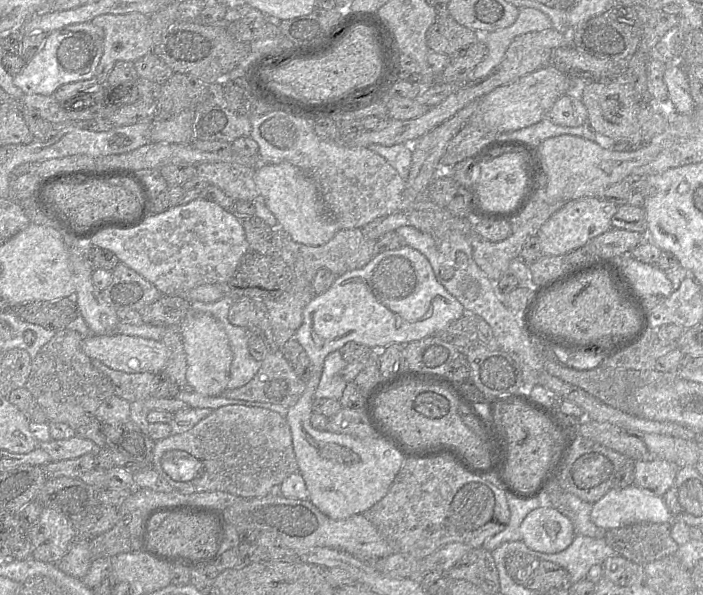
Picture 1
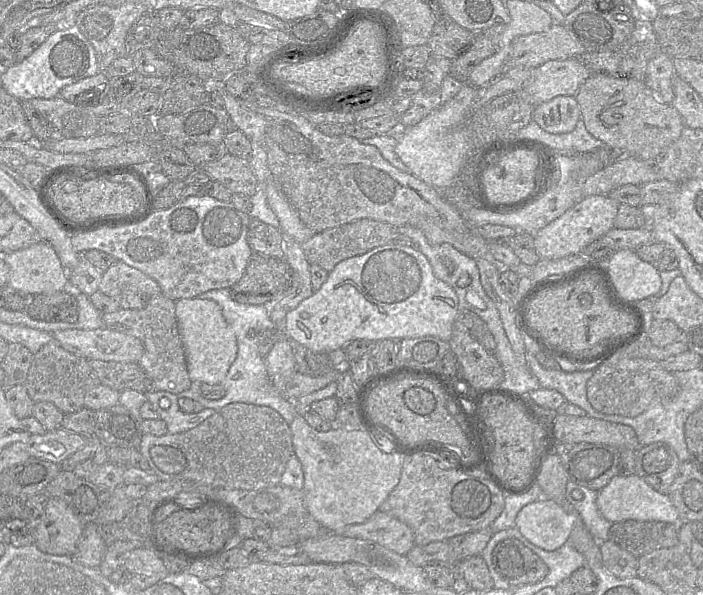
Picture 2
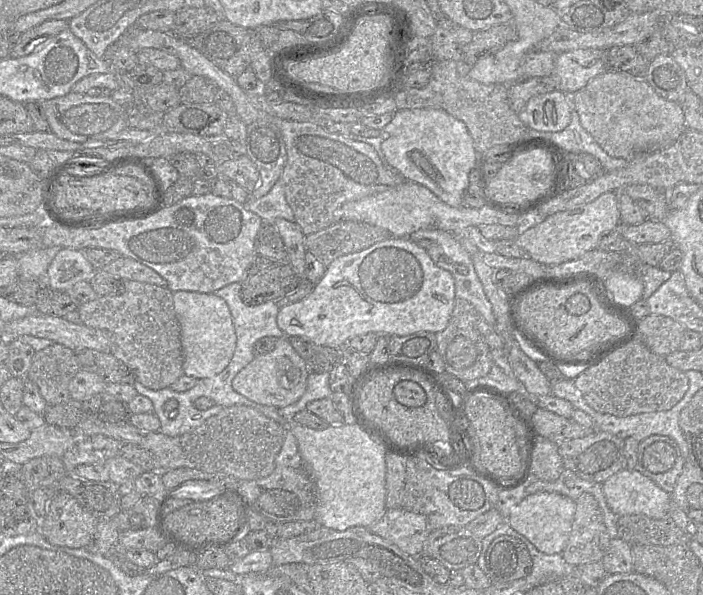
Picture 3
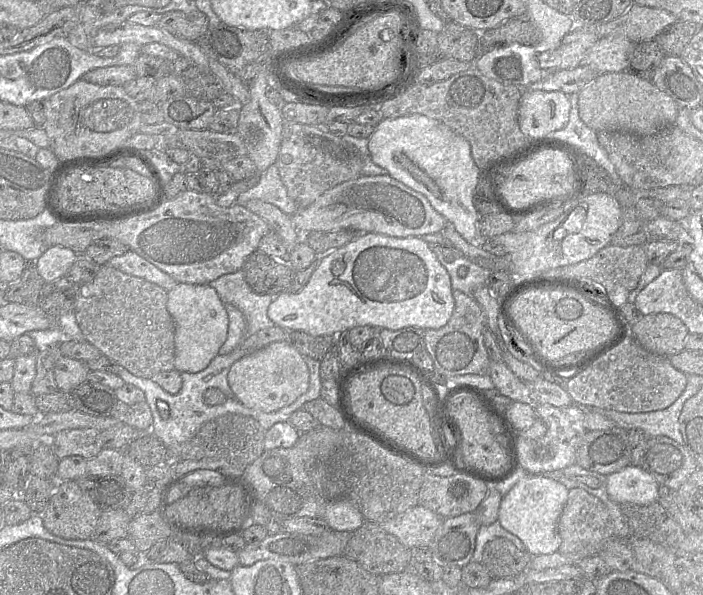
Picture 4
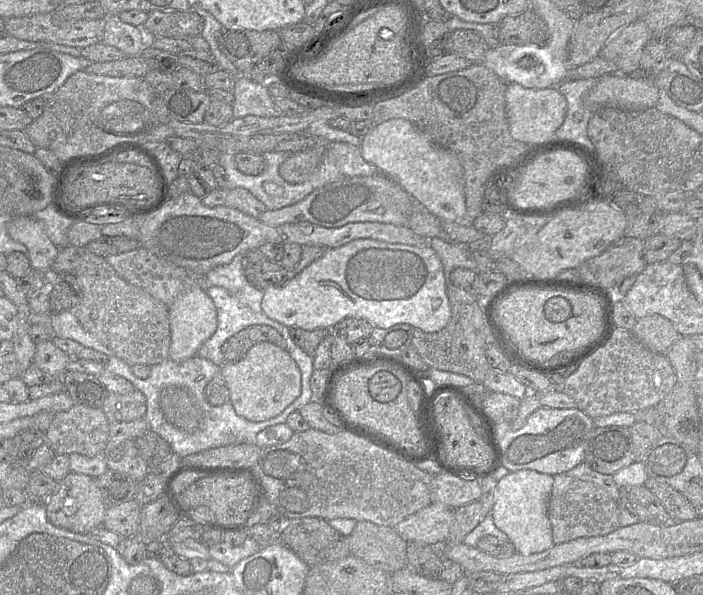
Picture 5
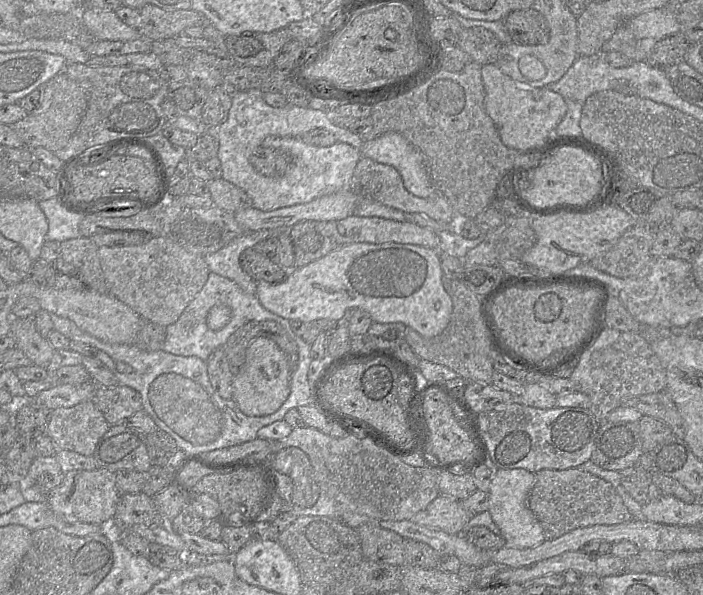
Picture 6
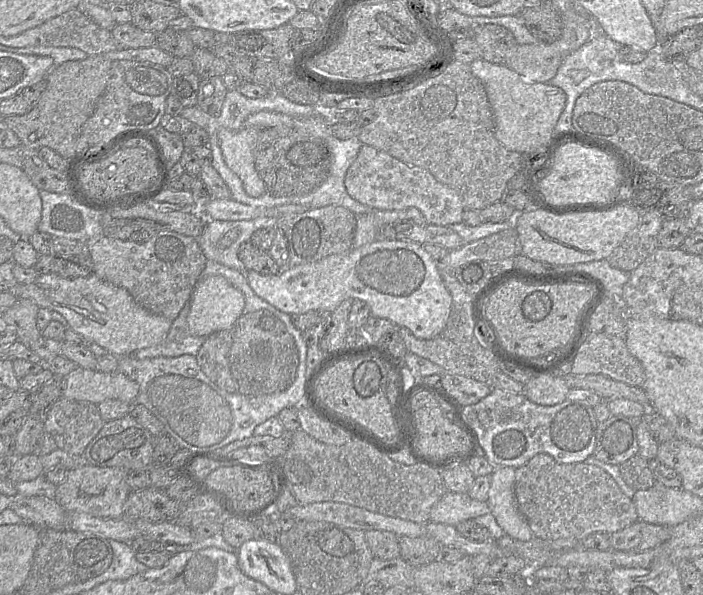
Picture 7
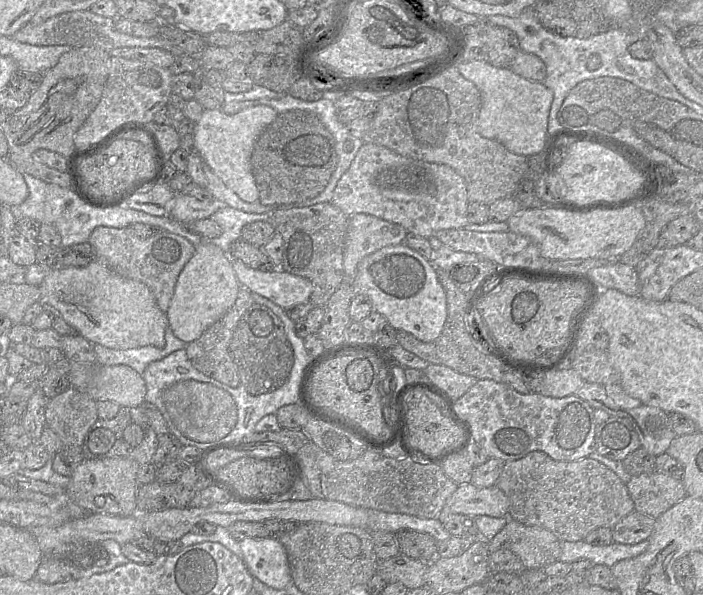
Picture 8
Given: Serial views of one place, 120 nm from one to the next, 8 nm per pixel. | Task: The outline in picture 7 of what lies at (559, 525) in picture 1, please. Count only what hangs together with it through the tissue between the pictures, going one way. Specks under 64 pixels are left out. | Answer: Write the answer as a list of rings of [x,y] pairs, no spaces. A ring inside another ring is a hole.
[[[495,468],[487,503],[506,535],[521,541],[528,541],[534,537],[518,507],[515,496],[515,468]]]

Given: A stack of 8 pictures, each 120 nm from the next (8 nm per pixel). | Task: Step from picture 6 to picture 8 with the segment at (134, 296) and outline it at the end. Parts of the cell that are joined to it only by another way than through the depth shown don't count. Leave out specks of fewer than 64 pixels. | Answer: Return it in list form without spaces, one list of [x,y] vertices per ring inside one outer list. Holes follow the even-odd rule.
[[[97,227],[92,232],[89,243],[94,248],[95,259],[102,261],[117,273],[145,284],[164,313],[170,306],[180,273],[196,251],[196,247],[180,235],[161,231],[142,238],[129,227]]]

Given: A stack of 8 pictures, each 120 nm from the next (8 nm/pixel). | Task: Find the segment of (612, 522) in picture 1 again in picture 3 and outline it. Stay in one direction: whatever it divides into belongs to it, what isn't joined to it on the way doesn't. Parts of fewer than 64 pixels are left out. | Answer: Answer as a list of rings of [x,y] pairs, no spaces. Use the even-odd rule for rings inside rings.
[[[623,469],[603,484],[609,508],[617,515],[642,514],[660,520],[669,516],[671,495],[636,469]]]

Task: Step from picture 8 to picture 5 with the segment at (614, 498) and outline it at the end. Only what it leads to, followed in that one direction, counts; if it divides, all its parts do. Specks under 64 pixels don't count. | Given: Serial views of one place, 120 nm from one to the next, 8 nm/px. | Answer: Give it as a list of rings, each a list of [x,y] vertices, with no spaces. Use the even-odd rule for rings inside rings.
[[[565,473],[553,475],[553,478],[548,517],[554,544],[580,537],[605,535],[620,527],[618,505],[606,490],[593,482],[571,477]]]

